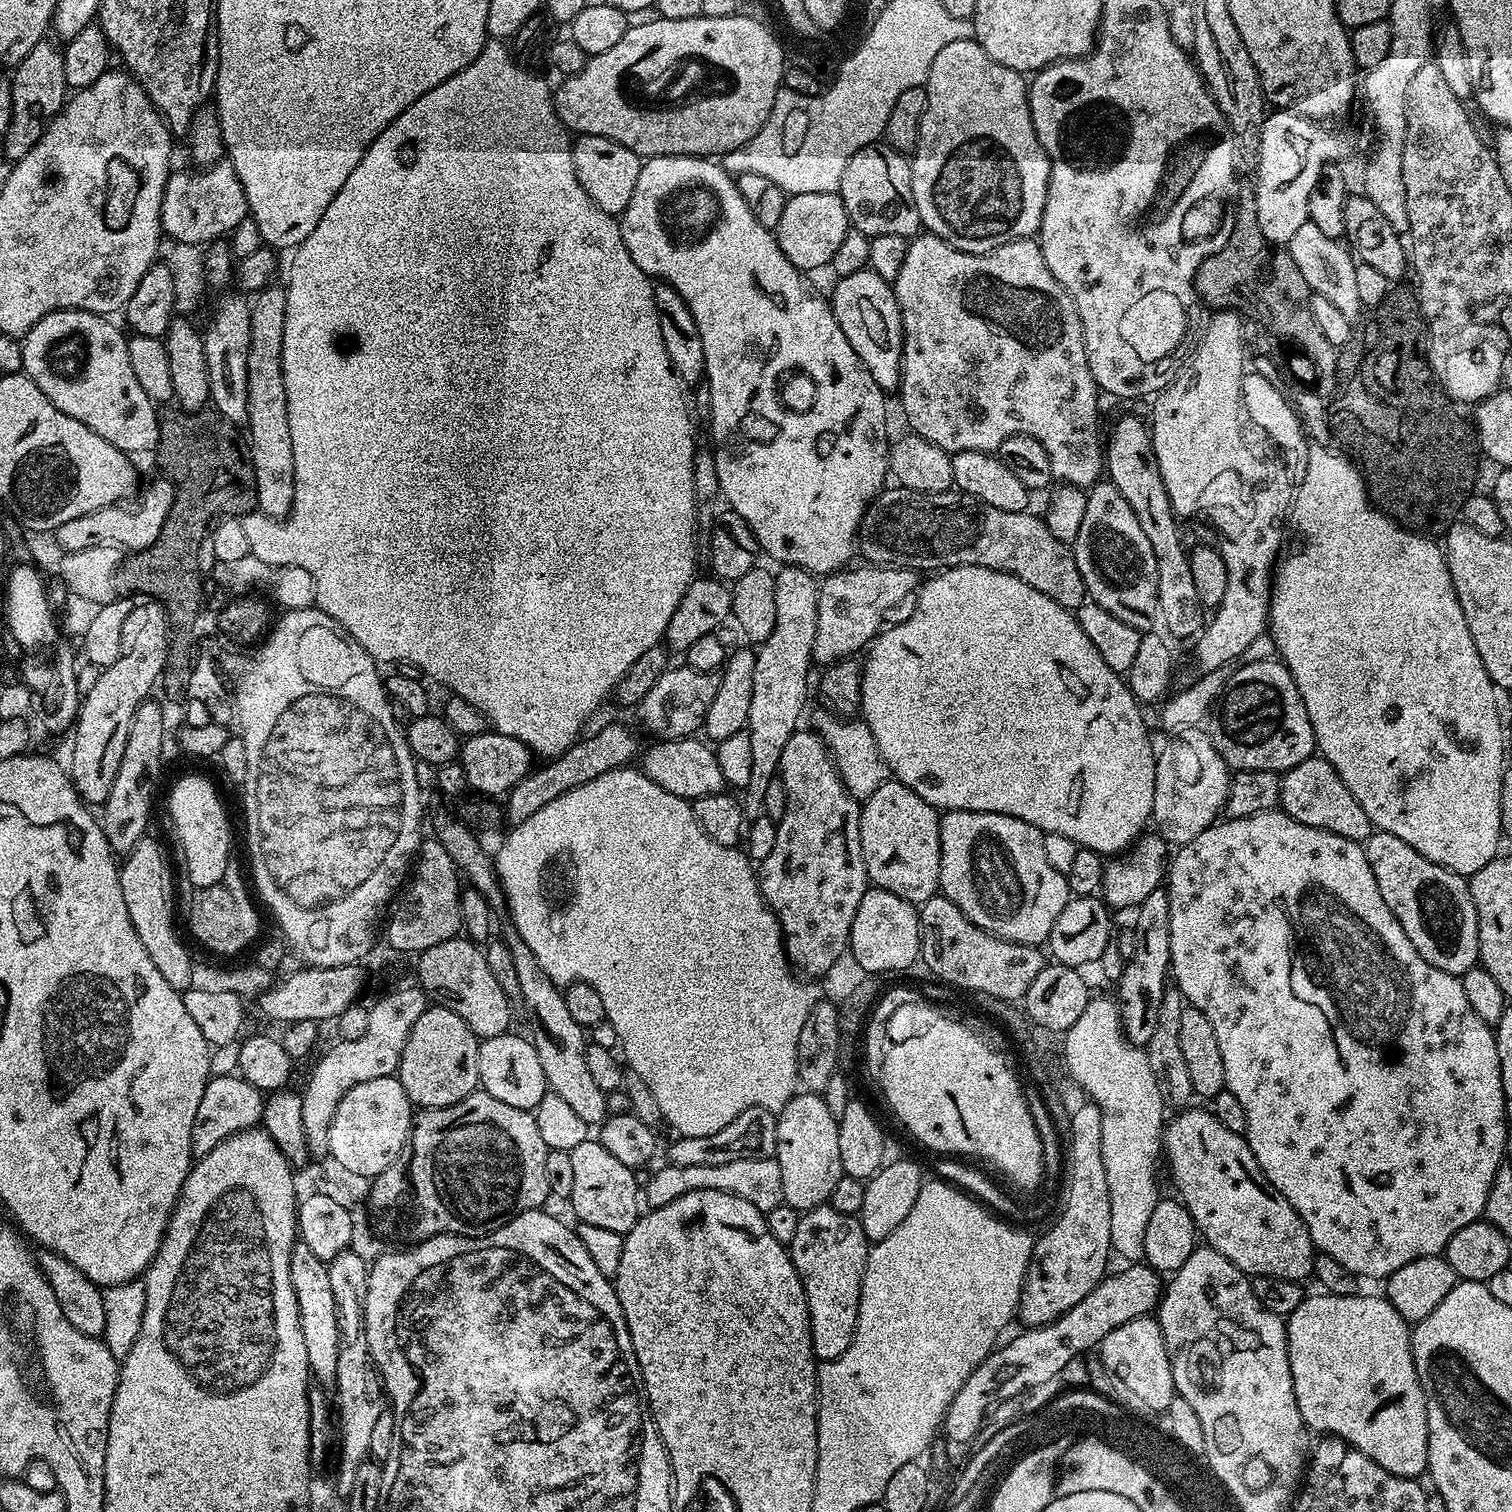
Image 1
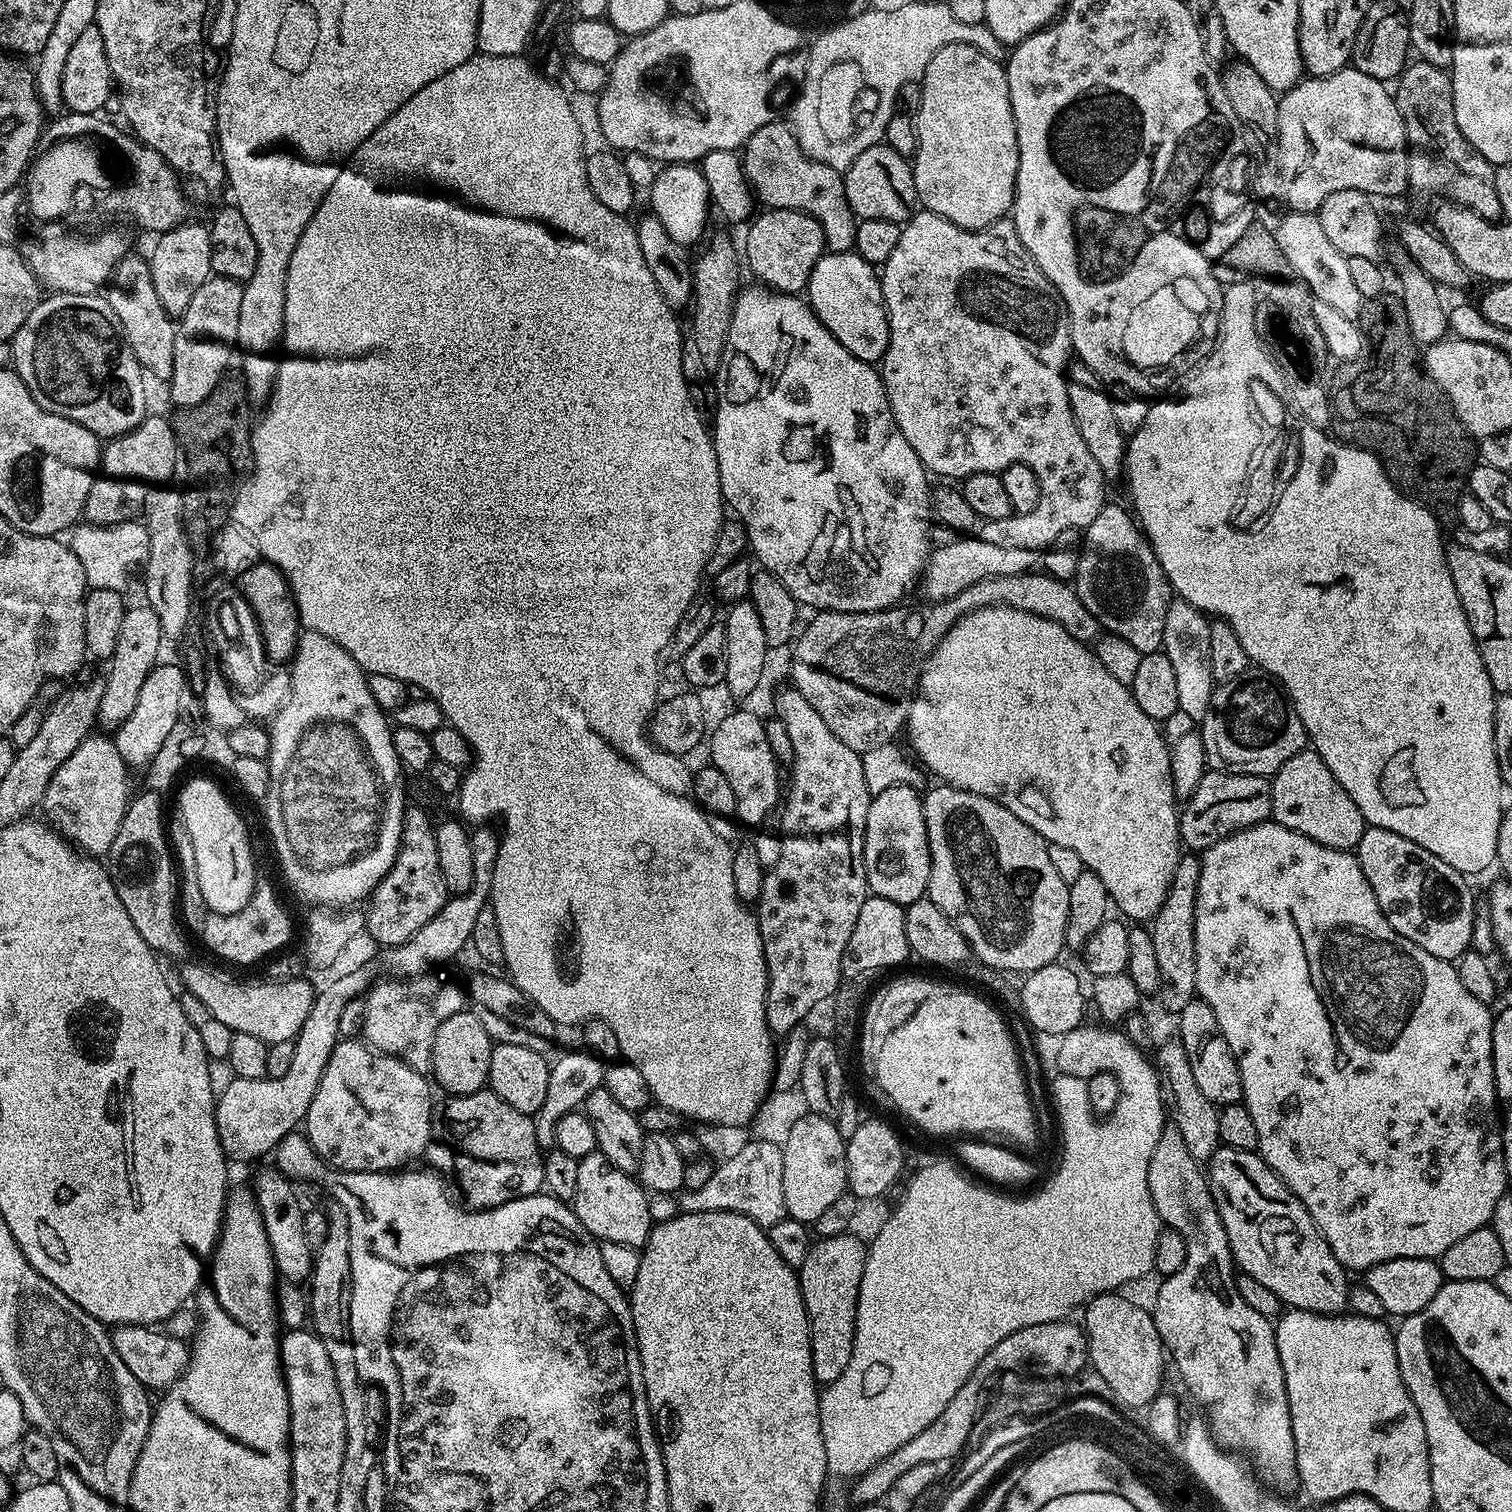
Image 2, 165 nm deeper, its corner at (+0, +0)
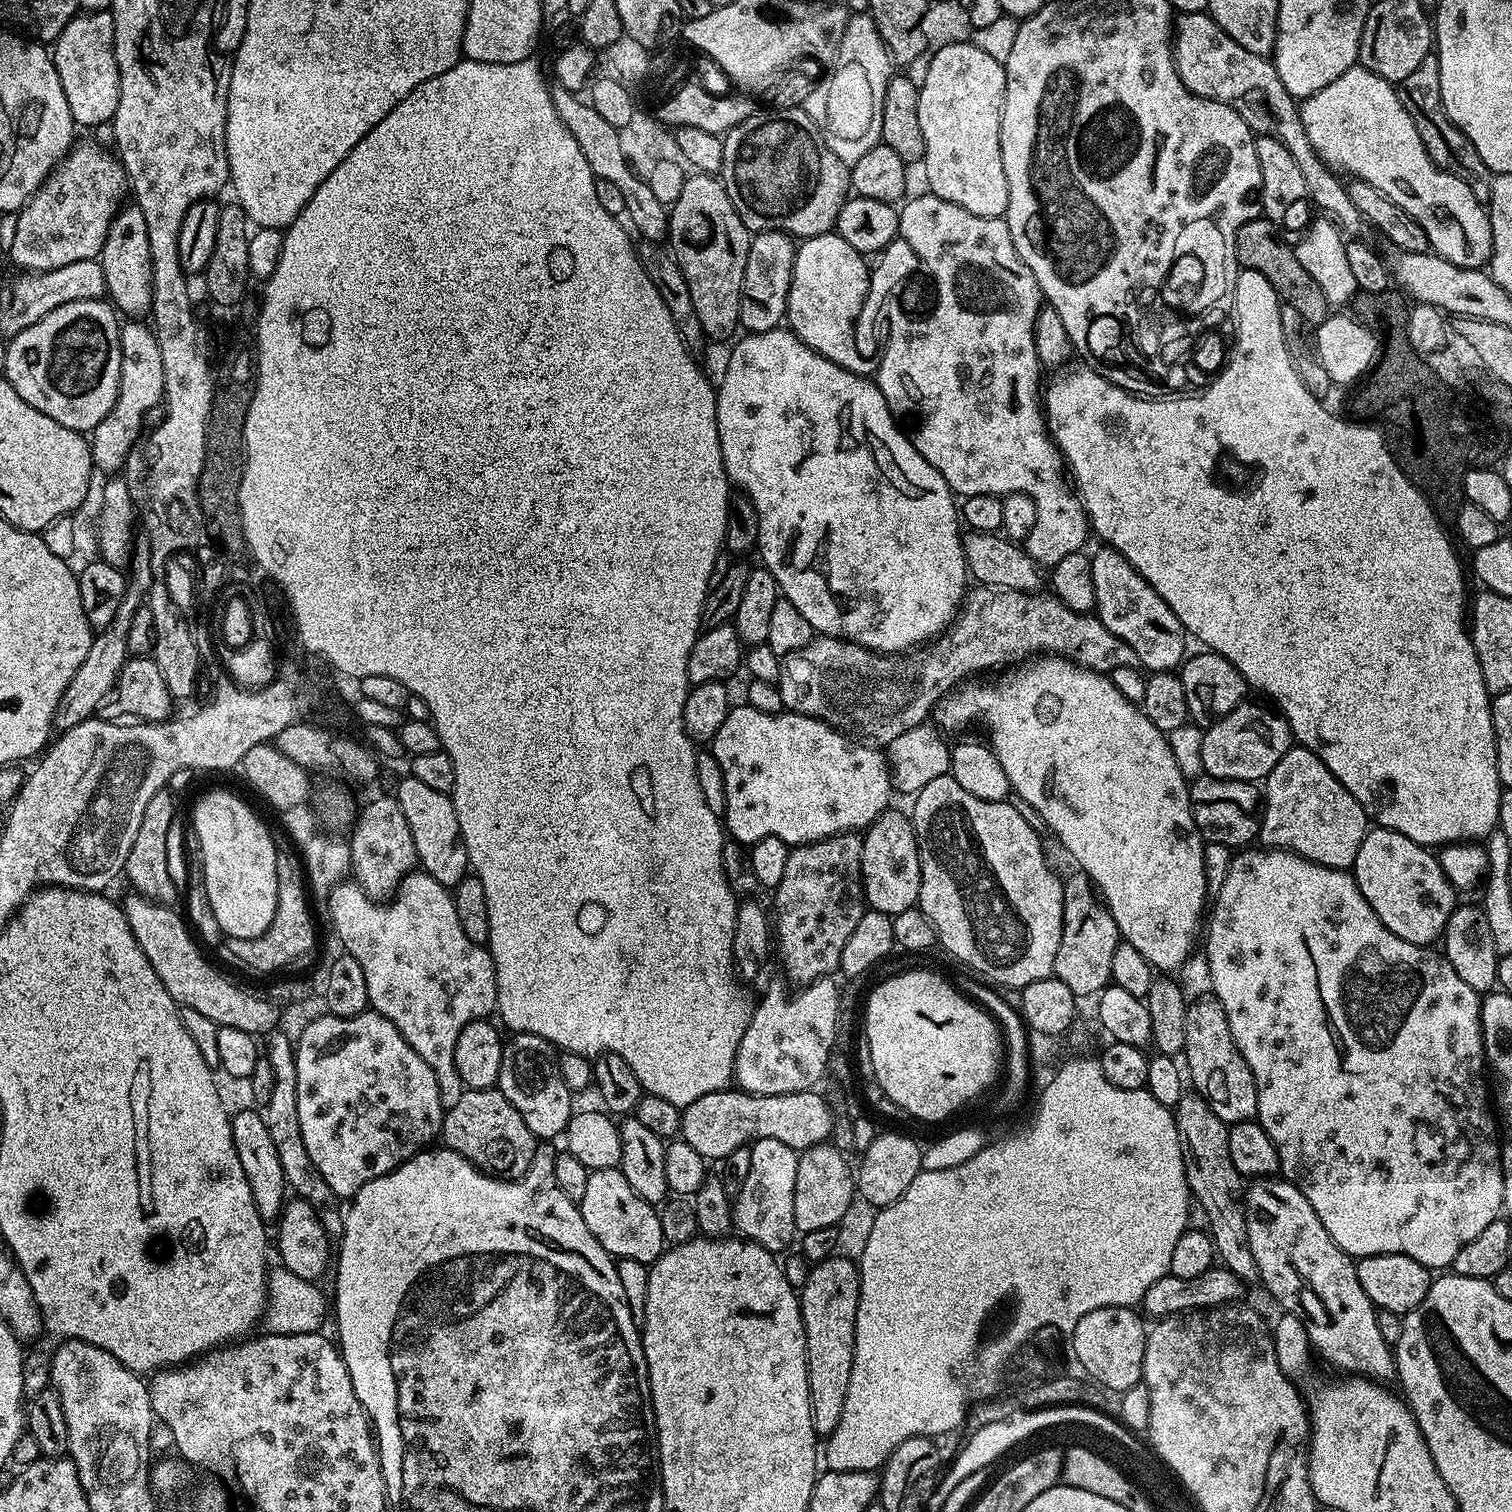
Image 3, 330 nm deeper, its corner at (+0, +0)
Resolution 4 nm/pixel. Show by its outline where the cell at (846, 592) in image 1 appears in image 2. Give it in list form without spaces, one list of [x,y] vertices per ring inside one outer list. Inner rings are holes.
[[[917,211],[916,215],[901,227],[898,246],[894,246],[890,258],[882,265],[879,277],[884,295],[884,305],[888,311],[888,345],[878,371],[881,380],[884,381],[886,398],[890,402],[894,422],[898,426],[898,430],[902,430],[902,438],[906,438],[906,442],[910,442],[910,446],[914,446],[914,454],[918,454],[918,458],[933,477],[949,476],[950,479],[956,480],[952,482],[963,481],[966,475],[964,456],[980,456],[978,468],[981,472],[999,474],[1011,464],[1028,464],[1030,470],[1034,470],[1040,487],[1038,506],[1034,506],[1034,510],[1030,514],[1019,517],[1015,521],[1016,528],[1004,528],[1008,526],[1003,520],[990,520],[986,524],[988,533],[985,534],[984,540],[964,538],[961,539],[964,540],[961,544],[944,544],[941,548],[933,547],[928,553],[928,563],[924,565],[923,573],[918,581],[919,591],[924,591],[923,599],[928,602],[949,600],[962,594],[962,590],[966,590],[966,586],[974,586],[974,582],[982,582],[991,576],[1013,576],[1019,572],[1035,569],[1038,557],[1045,550],[1053,547],[1060,535],[1064,532],[1076,532],[1088,528],[1090,522],[1094,522],[1094,518],[1098,518],[1098,514],[1104,509],[1106,503],[1104,475],[1102,470],[1098,470],[1098,462],[1094,462],[1094,458],[1090,455],[1090,449],[1086,447],[1086,442],[1082,442],[1082,434],[1078,434],[1078,426],[1074,422],[1074,414],[1070,410],[1070,394],[1066,394],[1068,385],[1066,373],[1073,350],[1072,331],[1064,299],[1058,294],[1056,287],[1048,281],[1046,274],[1042,274],[1042,270],[1034,262],[1034,258],[1026,250],[1026,246],[1022,246],[1022,242],[1018,238],[1018,230],[1011,218],[999,220],[988,228],[971,232],[965,228],[954,226],[954,222],[933,212]]]

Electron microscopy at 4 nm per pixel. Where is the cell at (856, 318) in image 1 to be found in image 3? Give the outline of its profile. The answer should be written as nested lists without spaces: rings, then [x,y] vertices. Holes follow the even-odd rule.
[[[835,230],[801,239],[794,258],[786,324],[802,343],[810,346],[810,350],[846,370],[868,374],[873,371],[874,365],[866,362],[854,346],[855,322],[867,296],[870,273],[870,264],[864,260],[867,260],[865,253],[854,250],[854,246],[850,246],[850,242],[846,242],[846,238],[839,236]]]

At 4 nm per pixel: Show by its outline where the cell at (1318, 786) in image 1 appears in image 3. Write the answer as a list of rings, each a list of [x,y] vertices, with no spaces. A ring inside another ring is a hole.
[[[1293,746],[1270,770],[1270,774],[1262,784],[1262,815],[1260,818],[1260,830],[1258,840],[1266,848],[1283,848],[1286,852],[1293,852],[1307,860],[1313,860],[1315,864],[1321,864],[1327,868],[1351,869],[1354,858],[1358,854],[1358,846],[1362,846],[1362,838],[1370,830],[1368,815],[1364,813],[1364,807],[1326,770],[1326,766],[1309,748]]]

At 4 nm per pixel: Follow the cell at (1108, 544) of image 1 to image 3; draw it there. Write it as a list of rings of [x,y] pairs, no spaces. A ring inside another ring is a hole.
[[[1100,546],[1096,553],[1091,553],[1090,559],[1096,599],[1094,612],[1104,623],[1106,630],[1122,638],[1122,642],[1126,642],[1126,646],[1134,650],[1136,663],[1141,669],[1149,673],[1179,669],[1186,656],[1186,633],[1174,610],[1170,610],[1166,602],[1162,602],[1154,586],[1150,586],[1150,582],[1146,582],[1146,578],[1142,578],[1142,574],[1138,574],[1138,570],[1134,570],[1134,566],[1130,566],[1130,562],[1126,562],[1120,552]]]

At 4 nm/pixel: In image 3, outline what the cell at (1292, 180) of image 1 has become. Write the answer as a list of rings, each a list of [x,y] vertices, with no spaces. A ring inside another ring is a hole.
[[[1354,67],[1318,94],[1303,97],[1299,105],[1310,146],[1333,172],[1370,182],[1394,202],[1422,230],[1435,255],[1463,268],[1483,269],[1492,259],[1492,227],[1487,207],[1474,198],[1474,190],[1454,174],[1437,168],[1426,154],[1414,118],[1406,114],[1400,93],[1370,70]]]

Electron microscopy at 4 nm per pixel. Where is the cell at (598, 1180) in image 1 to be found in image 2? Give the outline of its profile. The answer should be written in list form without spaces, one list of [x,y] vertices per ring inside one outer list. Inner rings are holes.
[[[599,1150],[590,1153],[589,1156],[584,1156],[579,1161],[578,1194],[574,1194],[570,1202],[572,1213],[576,1215],[578,1222],[582,1222],[582,1226],[586,1226],[588,1233],[596,1237],[597,1241],[618,1242],[622,1246],[643,1249],[654,1227],[654,1219],[652,1220],[652,1212],[648,1209],[647,1198],[649,1197],[639,1179],[635,1175],[618,1170],[618,1166],[610,1163]]]

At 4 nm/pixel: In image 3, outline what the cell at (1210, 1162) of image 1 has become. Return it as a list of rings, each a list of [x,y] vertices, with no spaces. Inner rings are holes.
[[[1256,1178],[1244,1189],[1246,1234],[1250,1251],[1257,1263],[1259,1283],[1284,1307],[1289,1316],[1298,1318],[1308,1335],[1308,1343],[1332,1364],[1345,1368],[1345,1373],[1355,1374],[1377,1382],[1396,1380],[1396,1357],[1393,1345],[1382,1338],[1378,1330],[1377,1307],[1366,1298],[1362,1282],[1358,1282],[1353,1257],[1348,1256],[1330,1238],[1326,1226],[1314,1214],[1314,1206],[1302,1198],[1298,1189],[1283,1178]]]

